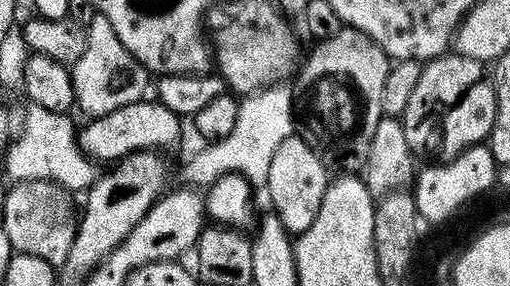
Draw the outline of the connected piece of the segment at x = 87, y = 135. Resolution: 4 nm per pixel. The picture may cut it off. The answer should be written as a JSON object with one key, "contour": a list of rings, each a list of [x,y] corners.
{"contour":[[[141,101],[122,105],[122,109],[114,109],[114,113],[97,115],[89,118],[87,122],[88,124],[81,126],[78,131],[78,142],[84,154],[95,161],[119,161],[125,155],[133,155],[136,151],[168,153],[180,139],[182,119],[181,116],[170,113],[170,109],[160,103]]]}

